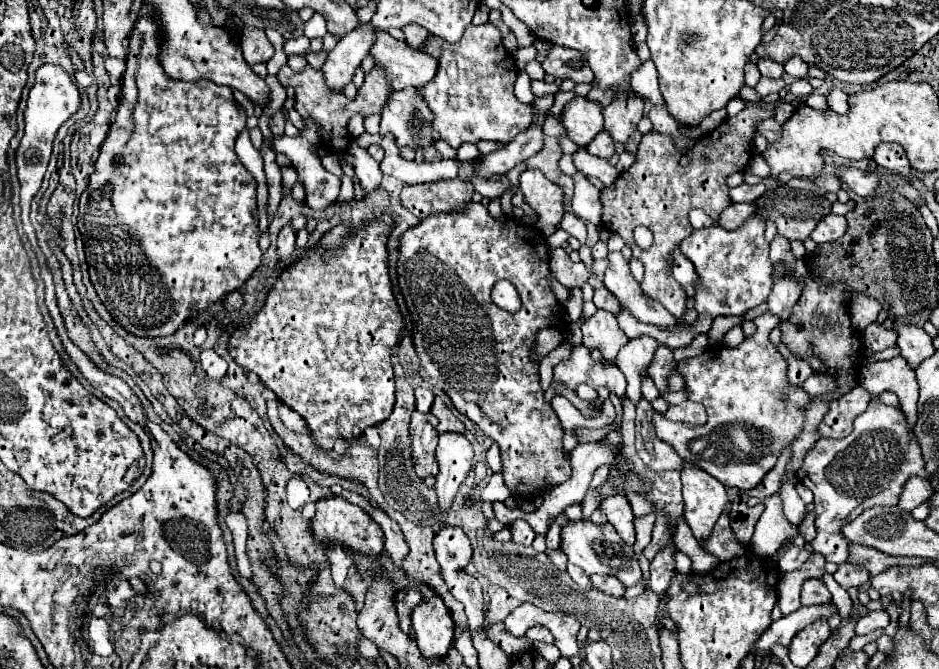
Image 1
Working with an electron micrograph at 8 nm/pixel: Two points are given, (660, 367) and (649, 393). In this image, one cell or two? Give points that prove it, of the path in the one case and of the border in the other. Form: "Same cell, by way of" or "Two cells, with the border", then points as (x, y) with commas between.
Two cells, with the border (647, 374), (650, 374), (650, 377), (652, 377), (652, 379), (654, 380), (656, 387), (658, 387), (658, 389), (661, 392)

